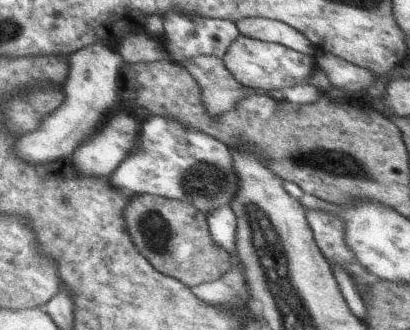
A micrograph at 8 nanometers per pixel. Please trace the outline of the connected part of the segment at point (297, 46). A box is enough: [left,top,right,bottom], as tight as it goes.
[235,17,317,56]

